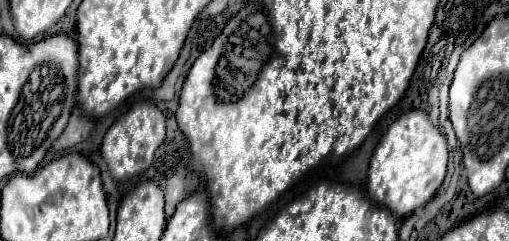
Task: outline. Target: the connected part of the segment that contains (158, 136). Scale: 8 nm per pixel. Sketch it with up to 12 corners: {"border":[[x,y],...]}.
{"border":[[137,103],[103,137],[101,155],[115,181],[153,163],[165,115]]}

